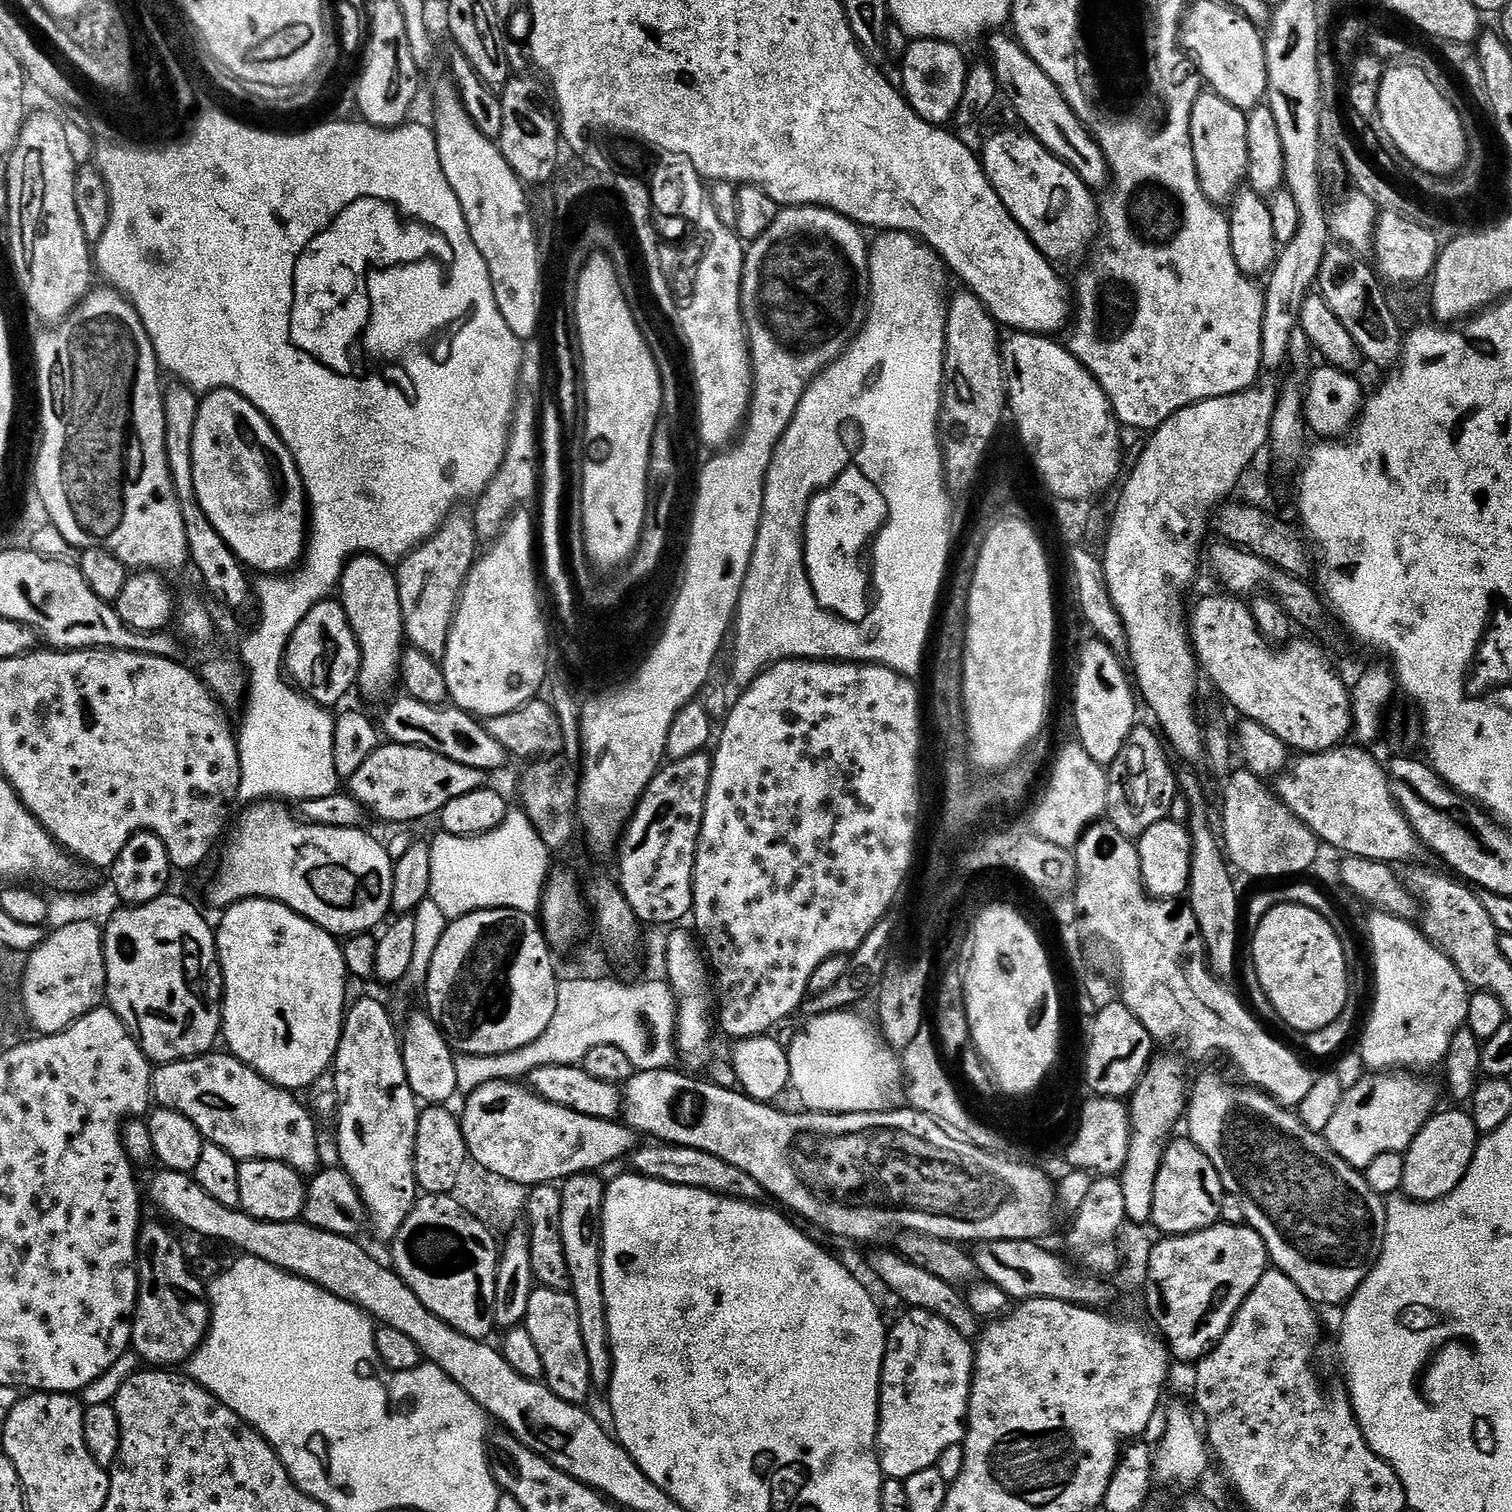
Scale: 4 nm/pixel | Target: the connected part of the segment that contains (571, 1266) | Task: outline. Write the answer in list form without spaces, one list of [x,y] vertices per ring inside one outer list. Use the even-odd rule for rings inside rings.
[[[592,1174],[570,1176],[563,1181],[560,1197],[562,1198],[562,1250],[566,1254],[570,1291],[578,1306],[578,1326],[582,1330],[582,1346],[586,1346],[586,1358],[592,1371],[592,1382],[597,1389],[607,1389],[612,1382],[612,1343],[608,1337],[608,1319],[606,1318],[606,1294],[602,1286],[602,1254],[604,1238],[604,1189],[603,1183],[596,1181]]]

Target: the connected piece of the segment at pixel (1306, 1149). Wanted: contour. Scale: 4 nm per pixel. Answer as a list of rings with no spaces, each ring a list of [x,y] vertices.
[[[1214,1078],[1210,1082],[1198,1083],[1193,1092],[1191,1089],[1190,1099],[1186,1104],[1186,1124],[1188,1120],[1189,1132],[1187,1135],[1192,1143],[1200,1147],[1202,1154],[1206,1154],[1206,1158],[1210,1158],[1210,1162],[1214,1162],[1214,1170],[1218,1170],[1225,1193],[1240,1197],[1244,1204],[1244,1218],[1247,1227],[1254,1229],[1266,1242],[1269,1261],[1279,1271],[1286,1273],[1294,1282],[1294,1286],[1298,1286],[1298,1290],[1302,1290],[1302,1294],[1307,1300],[1311,1300],[1313,1305],[1347,1305],[1348,1301],[1352,1299],[1352,1295],[1362,1286],[1364,1279],[1372,1273],[1372,1268],[1375,1266],[1377,1258],[1380,1257],[1380,1251],[1384,1245],[1385,1201],[1372,1194],[1363,1171],[1350,1167],[1344,1160],[1337,1160],[1336,1155],[1328,1148],[1323,1135],[1310,1131],[1295,1111],[1277,1104],[1271,1096],[1251,1086],[1243,1087],[1239,1088],[1236,1084],[1227,1084],[1224,1080]]]

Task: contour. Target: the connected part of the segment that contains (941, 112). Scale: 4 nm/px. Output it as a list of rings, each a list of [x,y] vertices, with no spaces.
[[[922,39],[911,41],[902,60],[900,86],[905,100],[928,124],[945,125],[956,113],[965,88],[968,61],[959,45],[951,41]]]

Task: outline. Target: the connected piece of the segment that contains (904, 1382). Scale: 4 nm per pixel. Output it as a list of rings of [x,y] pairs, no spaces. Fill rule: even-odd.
[[[913,1308],[905,1312],[905,1316],[896,1325],[894,1323],[891,1325],[888,1334],[888,1349],[884,1355],[884,1365],[880,1375],[880,1425],[876,1431],[876,1457],[880,1460],[881,1472],[887,1479],[902,1481],[910,1478],[910,1474],[918,1474],[918,1470],[937,1467],[942,1452],[949,1449],[950,1446],[963,1445],[964,1434],[968,1427],[968,1403],[972,1393],[972,1365],[974,1363],[973,1345],[954,1326],[926,1309]]]

